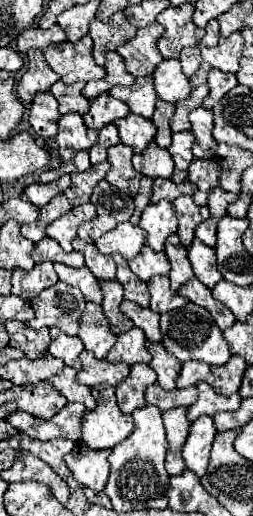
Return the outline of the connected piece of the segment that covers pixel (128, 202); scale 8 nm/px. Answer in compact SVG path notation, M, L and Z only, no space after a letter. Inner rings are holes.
M101 181L95 185L91 203L97 207L97 217L83 223L77 231L77 237L87 243L95 243L117 223L129 221L129 217L133 215L133 197L117 191L107 181Z

